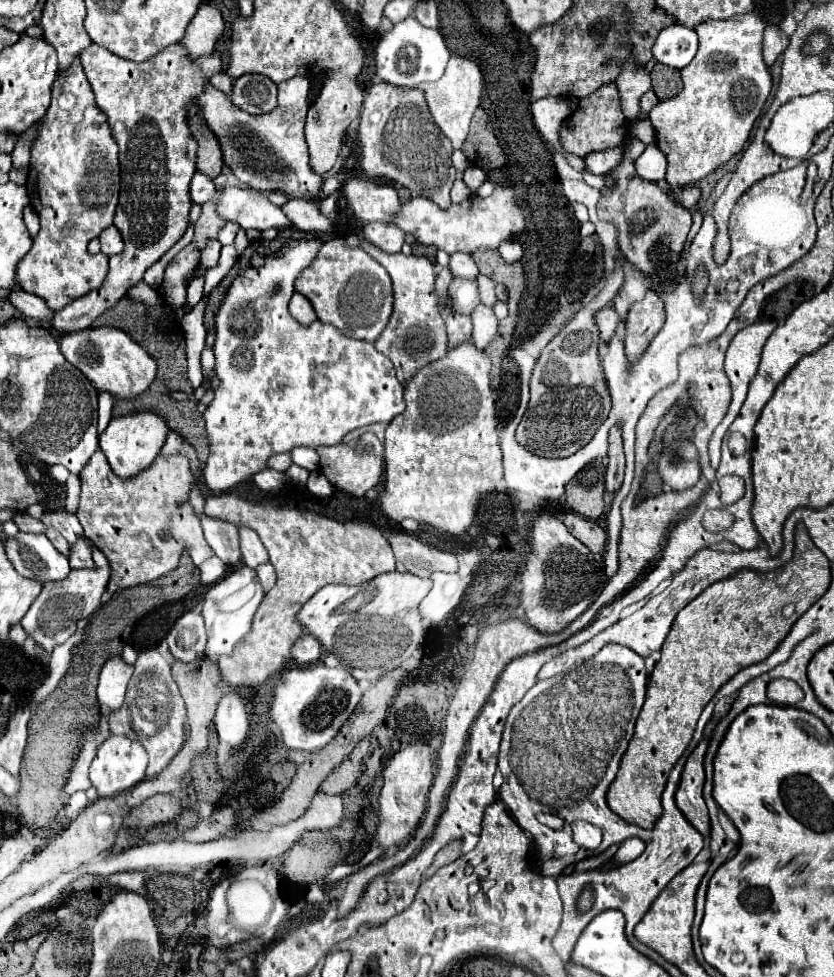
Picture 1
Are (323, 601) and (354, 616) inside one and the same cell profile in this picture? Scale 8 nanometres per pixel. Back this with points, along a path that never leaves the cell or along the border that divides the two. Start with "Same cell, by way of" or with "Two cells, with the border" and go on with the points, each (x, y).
Same cell, by way of (319, 601), (323, 621)

